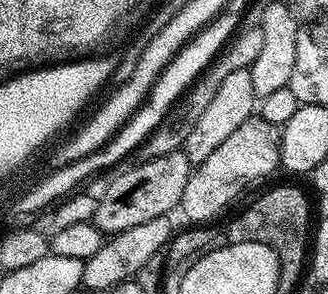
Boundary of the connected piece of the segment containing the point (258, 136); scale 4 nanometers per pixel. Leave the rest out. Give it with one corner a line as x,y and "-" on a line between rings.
253,115
238,127
238,131
230,134
222,144
210,154
202,164
191,170
186,191
182,191
179,212
188,213
189,222
208,223
212,217
212,209
219,205
228,205
247,185
260,181
271,175
280,164
280,129
266,123
260,116

